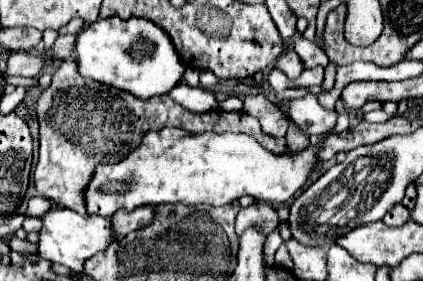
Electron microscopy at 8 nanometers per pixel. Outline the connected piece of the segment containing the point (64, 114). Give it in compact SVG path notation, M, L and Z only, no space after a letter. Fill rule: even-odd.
M67 59L63 61L63 65L59 65L53 75L53 83L41 93L35 111L39 117L37 121L41 135L39 163L33 173L35 187L41 197L47 197L61 207L73 209L81 215L87 215L81 193L85 191L85 185L89 185L95 165L121 161L121 157L127 157L141 143L141 137L149 129L181 127L189 133L249 133L273 153L283 153L287 147L285 139L265 135L259 127L259 121L245 111L225 113L221 109L213 109L207 113L191 113L185 107L177 105L169 95L139 99L127 91L113 89L109 85L101 85L93 79L81 77L73 59ZM53 103L55 113L49 113Z

